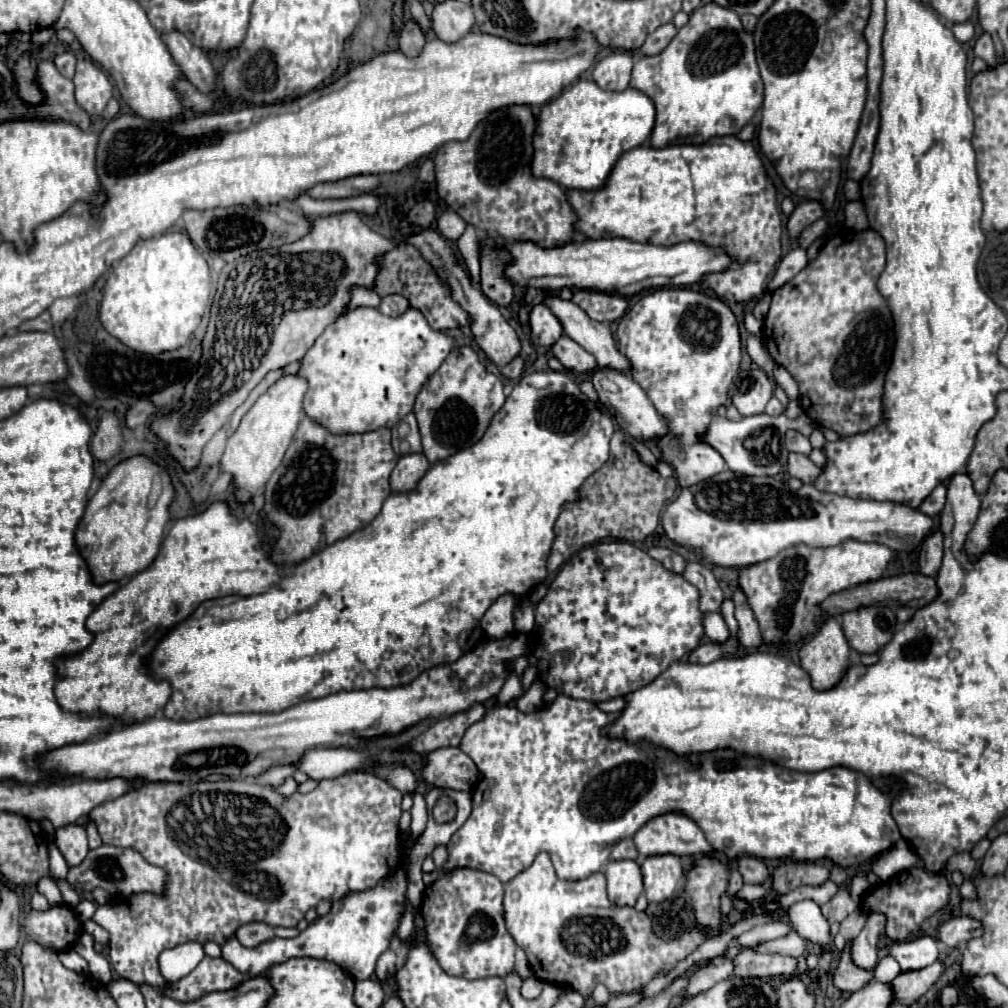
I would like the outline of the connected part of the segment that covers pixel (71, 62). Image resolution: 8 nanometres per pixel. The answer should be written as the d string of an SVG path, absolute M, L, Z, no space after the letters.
M63 52L55 56L55 66L65 78L71 78L75 74L75 56L71 52Z

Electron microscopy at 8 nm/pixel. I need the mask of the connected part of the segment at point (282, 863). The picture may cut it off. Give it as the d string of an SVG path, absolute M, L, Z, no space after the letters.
M357 770L357 772L347 772L345 776L337 776L333 780L321 780L313 792L309 794L295 792L289 798L281 796L269 786L255 784L253 780L247 778L247 780L217 780L217 782L197 782L197 784L149 784L145 788L129 790L129 796L119 796L117 800L99 804L97 808L93 808L93 812L89 812L89 818L97 824L97 830L103 842L111 846L121 846L121 848L133 848L149 864L161 866L169 874L167 892L163 896L141 892L129 898L119 898L117 902L111 900L105 906L97 906L97 912L93 914L91 920L103 926L105 930L109 930L111 934L109 948L111 948L111 964L115 972L135 984L151 984L153 988L161 990L167 986L167 980L159 972L157 956L165 948L171 948L175 944L189 942L189 940L199 942L199 944L209 942L209 940L223 944L225 938L231 938L239 926L249 924L249 922L263 922L267 926L297 926L297 922L305 918L305 912L309 908L315 908L321 900L337 902L349 896L351 892L363 892L363 890L373 888L381 878L389 876L401 864L401 838L399 838L401 798L403 794L397 792L397 788L393 788L385 778L373 772L367 772L367 770Z

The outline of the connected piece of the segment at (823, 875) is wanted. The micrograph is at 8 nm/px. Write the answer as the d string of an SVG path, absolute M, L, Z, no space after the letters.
M785 862L773 872L773 890L787 894L803 884L821 886L829 880L829 868L815 862Z

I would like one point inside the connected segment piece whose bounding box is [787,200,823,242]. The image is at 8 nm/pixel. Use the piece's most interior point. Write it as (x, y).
(808, 211)

